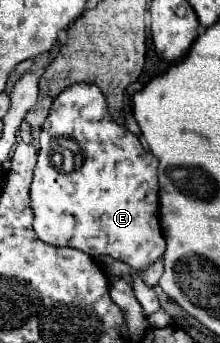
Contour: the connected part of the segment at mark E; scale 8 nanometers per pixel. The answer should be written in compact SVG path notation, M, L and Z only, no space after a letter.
M76 83L64 89L52 103L50 115L40 137L38 163L30 185L34 231L56 247L74 247L92 257L110 255L124 261L136 271L146 271L166 249L162 227L158 221L158 161L142 147L138 137L126 127L114 123L108 113L106 99L100 87Z

